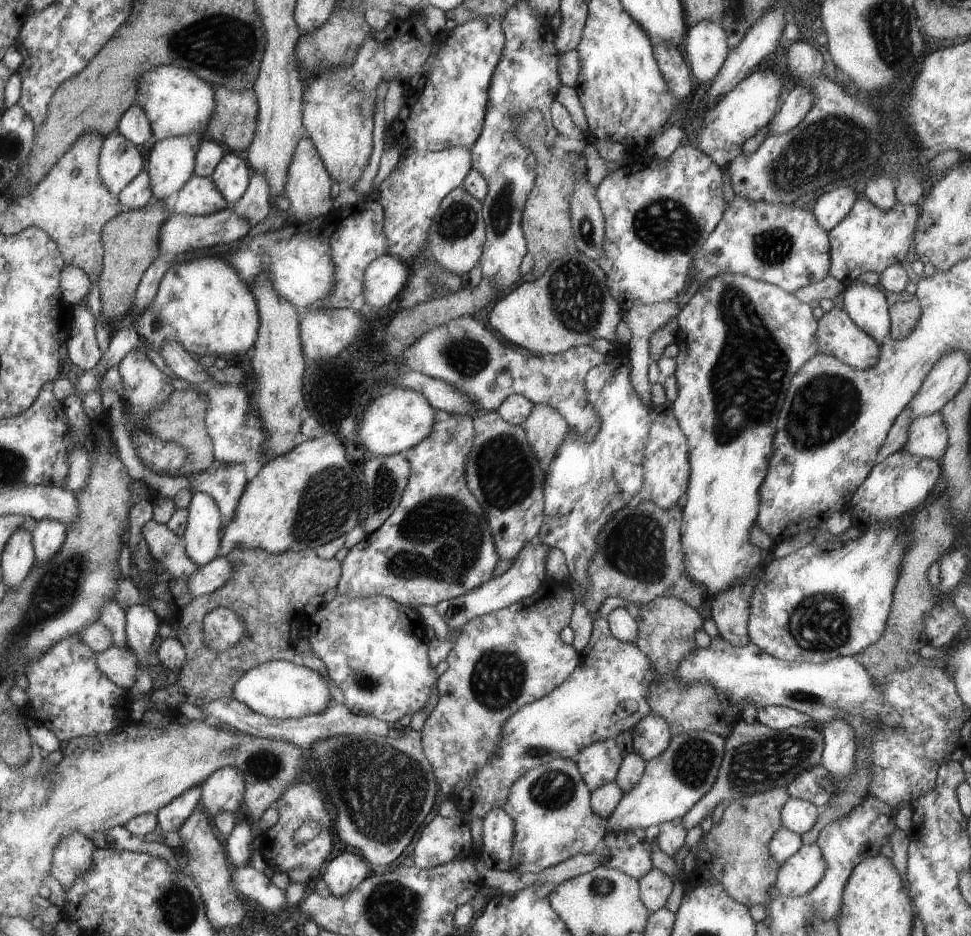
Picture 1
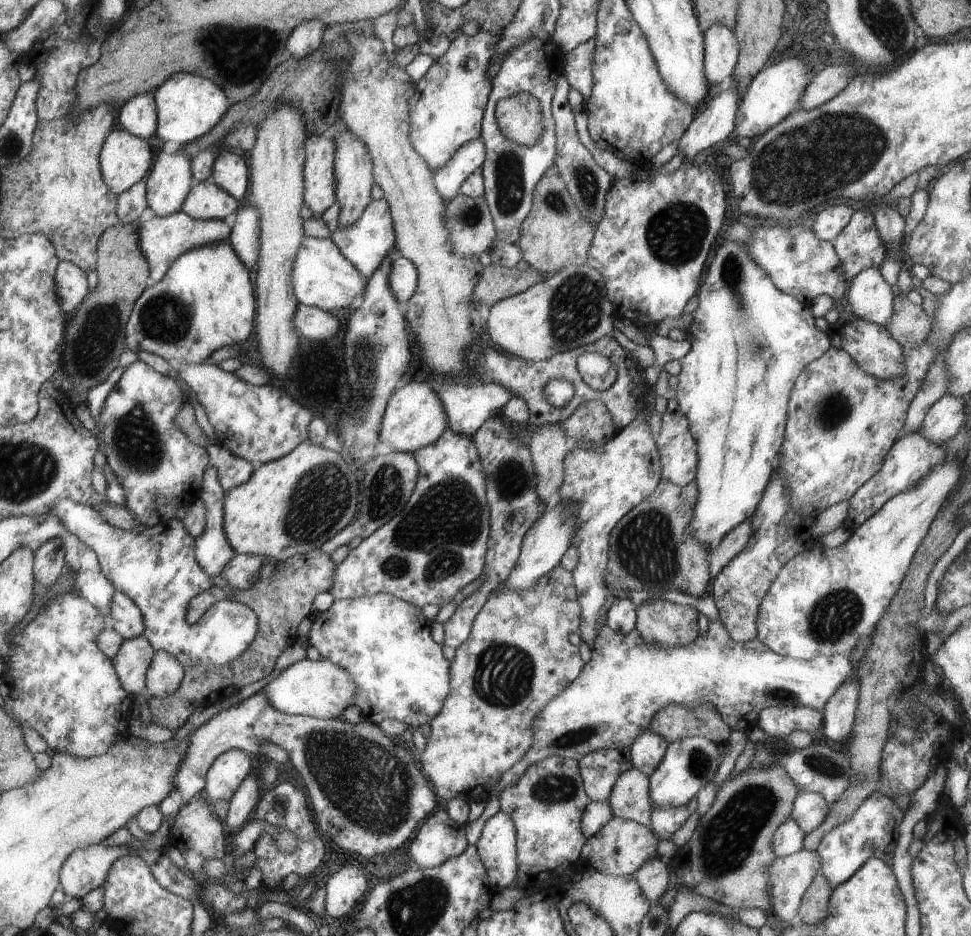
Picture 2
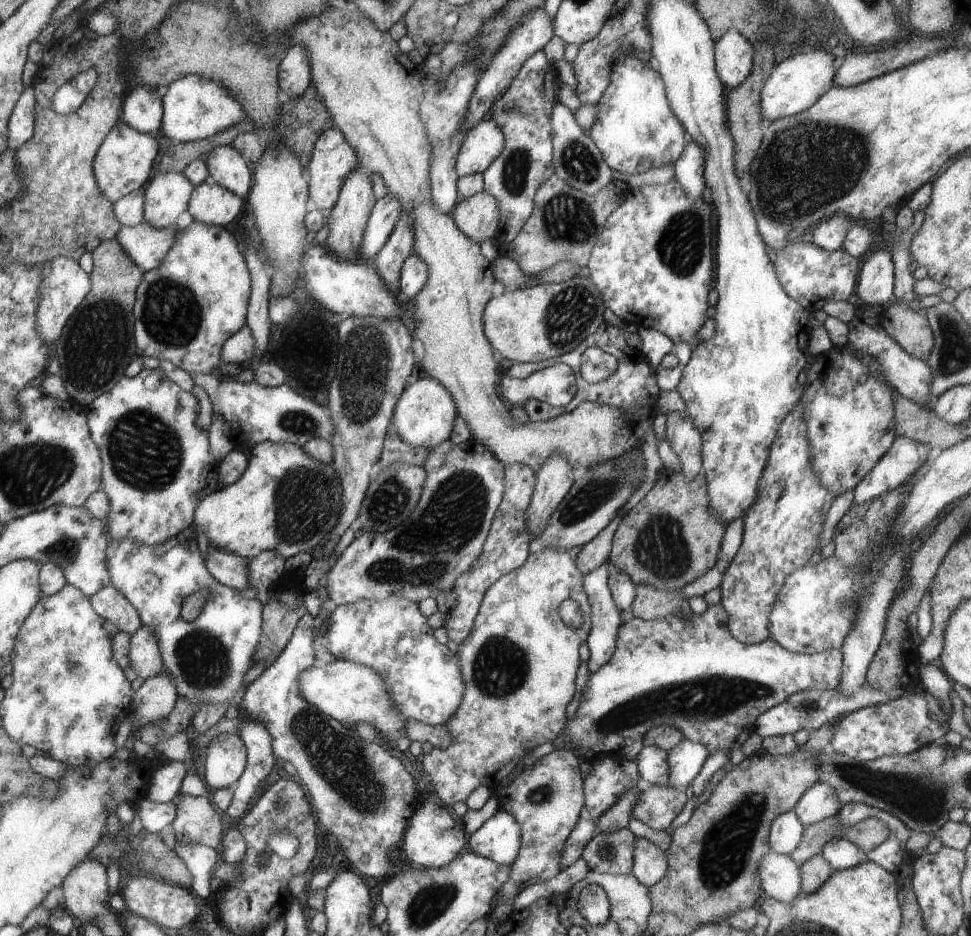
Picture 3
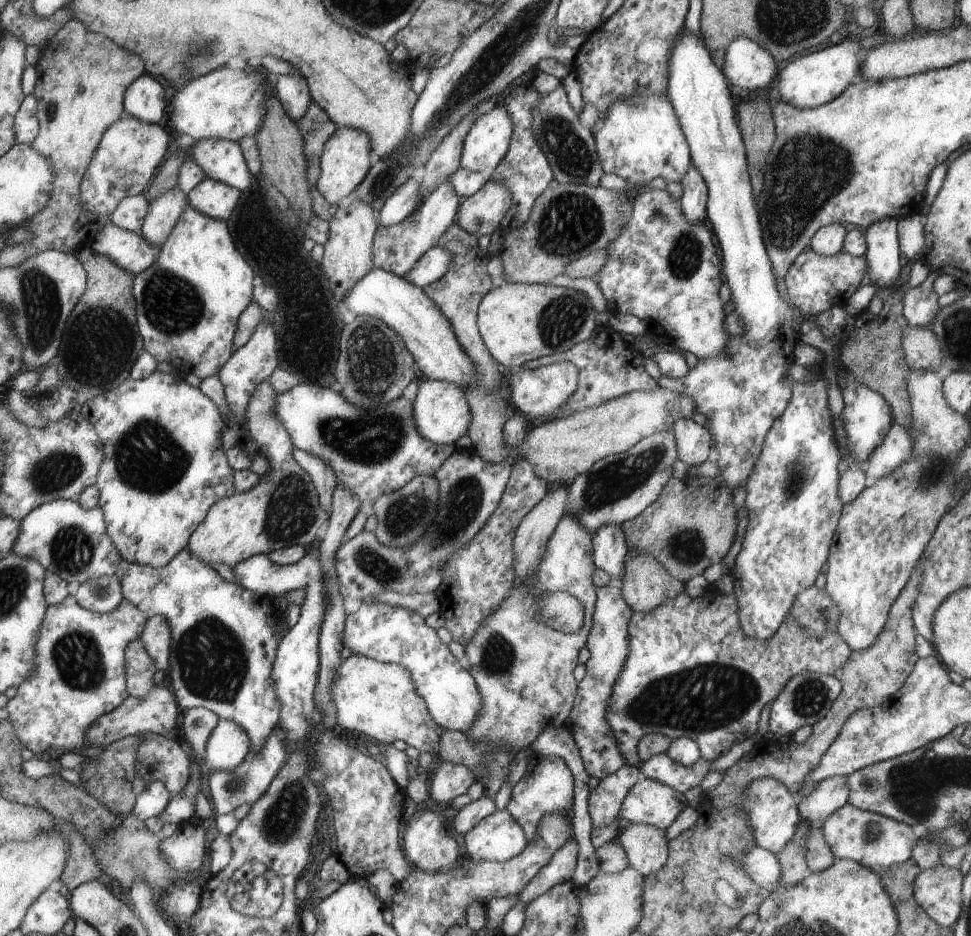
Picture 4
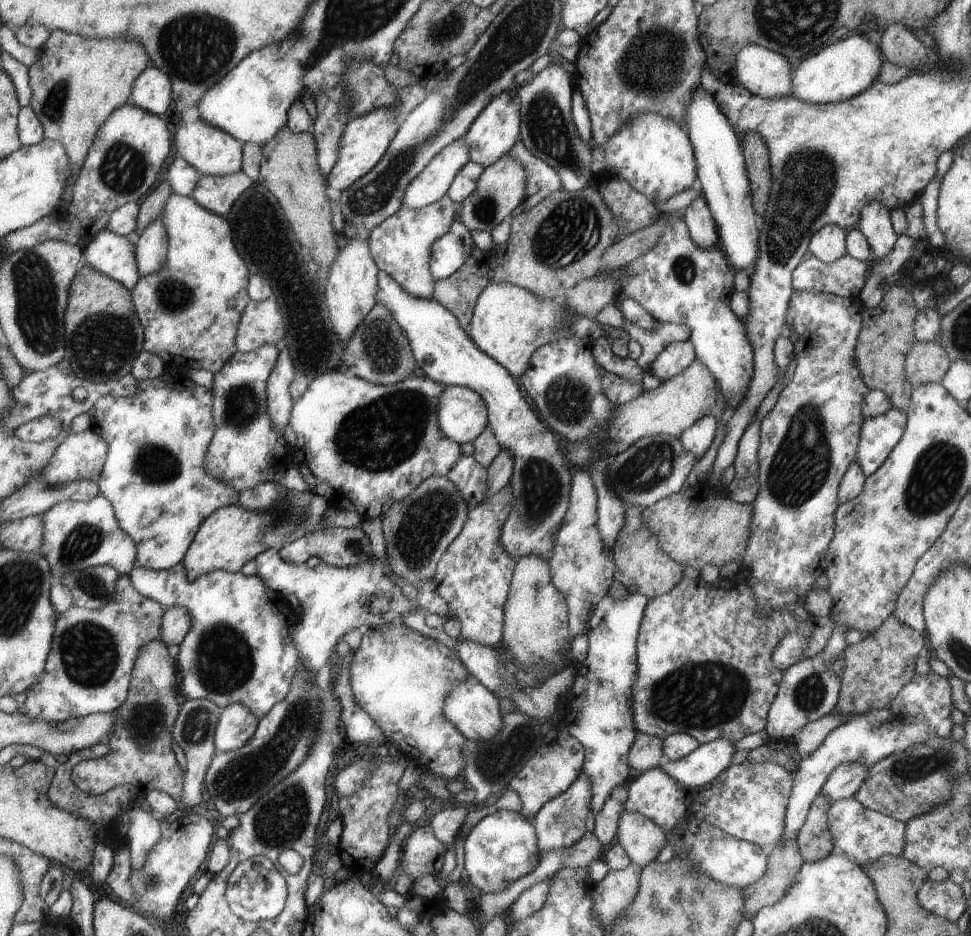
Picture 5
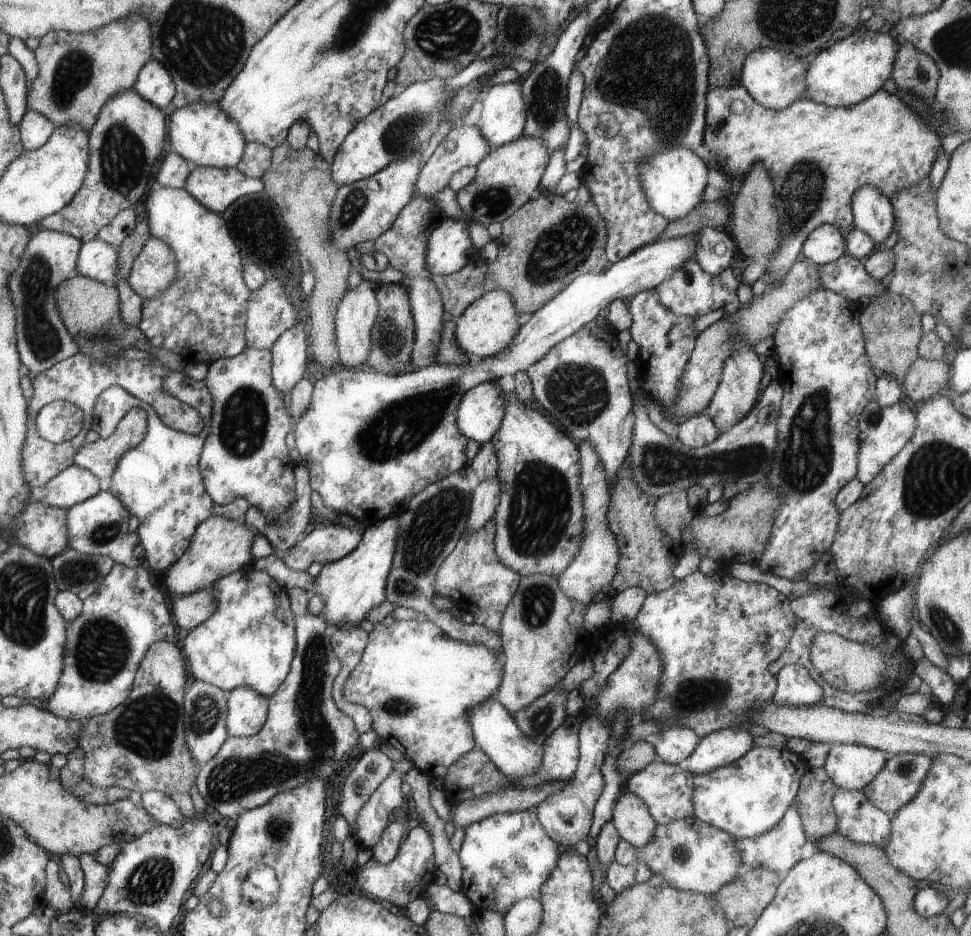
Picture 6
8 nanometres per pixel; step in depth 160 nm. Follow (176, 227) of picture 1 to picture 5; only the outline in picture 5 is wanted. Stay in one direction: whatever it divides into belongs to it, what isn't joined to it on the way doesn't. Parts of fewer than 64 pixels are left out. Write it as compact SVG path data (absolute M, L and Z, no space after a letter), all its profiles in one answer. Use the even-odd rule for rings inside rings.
M103 229L90 238L90 242L82 248L83 261L94 270L120 282L132 292L132 288L140 278L134 249L132 238L119 236Z

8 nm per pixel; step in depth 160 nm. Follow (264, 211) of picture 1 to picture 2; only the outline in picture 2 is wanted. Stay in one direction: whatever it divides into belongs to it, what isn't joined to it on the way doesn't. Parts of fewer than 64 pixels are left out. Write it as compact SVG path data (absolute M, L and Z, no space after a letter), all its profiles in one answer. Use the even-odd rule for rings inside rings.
M249 203L237 212L237 217L231 220L232 236L227 240L241 257L241 261L255 276L260 254L260 215Z

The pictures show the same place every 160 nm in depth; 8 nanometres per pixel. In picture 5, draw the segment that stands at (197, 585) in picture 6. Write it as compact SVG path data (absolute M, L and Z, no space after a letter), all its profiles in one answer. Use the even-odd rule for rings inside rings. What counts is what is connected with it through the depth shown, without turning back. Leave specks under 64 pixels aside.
M288 490L288 498L280 504L280 498L272 504L270 512L254 512L246 510L241 505L232 504L224 506L210 514L203 522L193 539L193 545L181 564L184 564L189 578L196 580L202 574L208 574L214 570L224 570L230 573L241 572L249 561L255 560L264 550L277 548L291 535L296 534L298 526L304 522L304 508L312 502L314 495L308 491L298 492Z

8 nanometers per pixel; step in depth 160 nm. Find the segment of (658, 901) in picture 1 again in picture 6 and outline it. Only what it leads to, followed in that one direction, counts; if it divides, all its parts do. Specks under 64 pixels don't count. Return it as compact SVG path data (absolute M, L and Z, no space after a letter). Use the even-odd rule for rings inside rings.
M626 788L614 804L612 822L620 838L636 850L648 846L657 826L646 804Z

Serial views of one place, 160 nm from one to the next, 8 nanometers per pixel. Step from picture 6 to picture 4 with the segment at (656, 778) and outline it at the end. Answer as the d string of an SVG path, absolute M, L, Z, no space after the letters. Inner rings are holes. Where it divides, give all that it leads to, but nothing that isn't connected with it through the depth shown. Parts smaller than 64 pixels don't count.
M644 777L629 791L623 801L619 820L624 824L653 825L666 832L687 807L684 793Z

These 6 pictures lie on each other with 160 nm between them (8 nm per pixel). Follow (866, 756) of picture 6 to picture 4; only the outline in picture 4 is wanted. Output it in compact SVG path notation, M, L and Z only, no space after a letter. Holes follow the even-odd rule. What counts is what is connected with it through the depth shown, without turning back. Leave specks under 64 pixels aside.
M844 775L833 776L820 782L798 806L801 819L822 825L824 820L848 803L850 788Z

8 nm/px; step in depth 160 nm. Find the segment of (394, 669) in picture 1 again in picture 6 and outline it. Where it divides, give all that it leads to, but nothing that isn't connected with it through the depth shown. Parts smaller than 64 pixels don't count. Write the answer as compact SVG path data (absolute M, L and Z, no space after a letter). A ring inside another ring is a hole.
M488 698L481 704L476 704L470 710L470 728L474 732L478 748L492 760L500 773L516 782L522 776L532 776L538 772L542 764L542 746L528 738L524 730L516 725L511 713L498 700Z

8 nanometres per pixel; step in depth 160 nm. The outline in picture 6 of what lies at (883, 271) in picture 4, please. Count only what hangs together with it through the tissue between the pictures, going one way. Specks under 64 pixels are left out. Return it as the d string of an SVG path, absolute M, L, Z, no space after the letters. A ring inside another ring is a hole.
M862 186L852 196L853 224L868 234L877 247L893 232L894 210L890 199L874 186Z

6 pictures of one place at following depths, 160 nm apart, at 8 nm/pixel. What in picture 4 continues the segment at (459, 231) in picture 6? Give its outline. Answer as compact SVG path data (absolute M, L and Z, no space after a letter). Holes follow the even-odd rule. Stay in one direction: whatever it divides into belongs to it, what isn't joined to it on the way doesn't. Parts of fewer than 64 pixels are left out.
M434 246L420 256L418 262L414 262L414 268L406 272L404 280L420 289L424 286L440 280L450 270L452 254L446 248Z

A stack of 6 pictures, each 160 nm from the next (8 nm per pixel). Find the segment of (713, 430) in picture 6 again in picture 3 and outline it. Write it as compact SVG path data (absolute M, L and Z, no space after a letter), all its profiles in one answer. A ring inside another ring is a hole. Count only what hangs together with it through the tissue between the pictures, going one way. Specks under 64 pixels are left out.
M685 411L667 415L666 439L680 460L680 474L686 480L694 480L702 472L702 440Z

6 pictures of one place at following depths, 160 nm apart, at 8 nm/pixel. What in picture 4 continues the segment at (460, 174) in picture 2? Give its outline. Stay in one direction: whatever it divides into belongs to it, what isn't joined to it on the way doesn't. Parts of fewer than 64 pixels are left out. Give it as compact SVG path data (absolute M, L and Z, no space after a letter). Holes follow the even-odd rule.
M499 101L498 105L474 120L462 146L460 167L472 172L492 172L508 153L513 136L513 123L510 114Z

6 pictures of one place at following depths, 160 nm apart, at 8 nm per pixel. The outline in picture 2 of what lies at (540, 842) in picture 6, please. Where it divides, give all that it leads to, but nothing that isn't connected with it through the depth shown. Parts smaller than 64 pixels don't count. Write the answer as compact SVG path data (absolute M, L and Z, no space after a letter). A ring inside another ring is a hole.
M498 811L486 821L475 844L492 888L515 884L517 832L509 814Z

